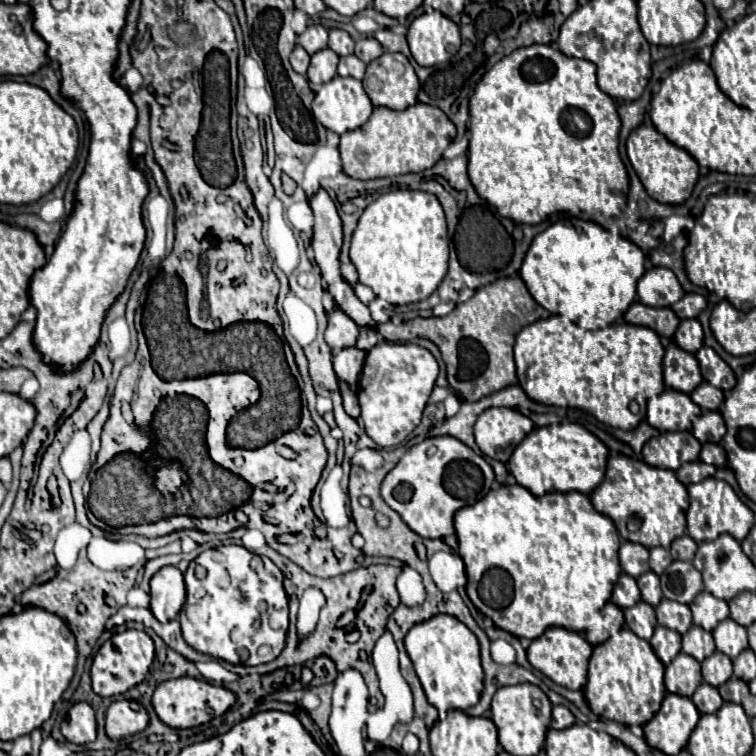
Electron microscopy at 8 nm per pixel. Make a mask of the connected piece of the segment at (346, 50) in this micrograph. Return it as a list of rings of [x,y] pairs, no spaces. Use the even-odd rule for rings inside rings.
[[[329,29],[329,49],[333,49],[337,55],[345,57],[353,53],[353,39],[349,37],[349,33],[345,33],[343,29]]]

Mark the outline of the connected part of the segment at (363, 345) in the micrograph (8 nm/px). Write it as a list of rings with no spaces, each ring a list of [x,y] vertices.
[[[361,327],[361,335],[359,335],[359,341],[357,341],[357,349],[361,351],[371,351],[375,345],[377,345],[377,331],[375,329],[369,329],[369,327]]]

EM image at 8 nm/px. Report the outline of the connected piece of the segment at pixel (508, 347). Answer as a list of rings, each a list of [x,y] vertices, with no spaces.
[[[507,277],[507,279],[497,279],[487,287],[481,287],[467,303],[457,305],[443,319],[417,317],[403,325],[383,323],[379,325],[379,333],[393,343],[407,343],[415,337],[433,341],[439,347],[441,357],[447,365],[449,387],[461,401],[473,403],[517,381],[515,361],[513,361],[515,335],[525,325],[537,319],[547,319],[549,315],[551,315],[549,311],[545,311],[541,305],[535,303],[535,299],[529,295],[521,279]]]

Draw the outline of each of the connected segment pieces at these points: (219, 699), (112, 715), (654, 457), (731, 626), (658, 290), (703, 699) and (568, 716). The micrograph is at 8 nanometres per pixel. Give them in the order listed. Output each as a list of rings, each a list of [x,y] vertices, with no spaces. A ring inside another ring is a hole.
[[[177,677],[177,679],[169,679],[157,685],[153,693],[153,708],[157,717],[175,729],[187,729],[187,727],[197,727],[203,723],[209,723],[213,717],[223,715],[233,703],[237,701],[235,693],[225,689],[225,687],[217,687],[211,685],[203,679],[193,679],[193,677]]]
[[[113,701],[105,718],[105,731],[109,739],[121,741],[135,733],[141,733],[149,723],[147,711],[135,701]]]
[[[659,433],[643,447],[643,459],[651,467],[677,471],[683,463],[699,457],[701,443],[691,433]]]
[[[725,619],[723,623],[719,623],[713,629],[713,637],[715,637],[717,651],[725,653],[731,659],[735,659],[741,651],[745,651],[749,647],[745,627],[741,627],[733,619]]]
[[[653,267],[637,283],[637,299],[649,307],[669,307],[685,295],[675,273],[667,267]]]
[[[701,683],[691,699],[693,699],[695,707],[701,713],[709,713],[709,715],[715,713],[715,711],[719,711],[719,707],[723,705],[723,699],[721,699],[719,691],[715,687],[711,687],[709,683]]]
[[[555,705],[553,707],[553,719],[551,719],[551,727],[553,729],[567,729],[573,723],[575,723],[575,717],[567,707],[563,707],[563,705]]]

